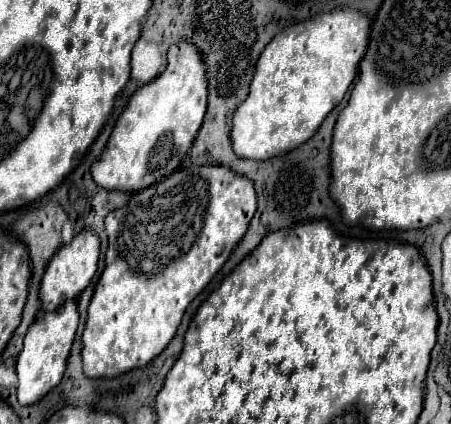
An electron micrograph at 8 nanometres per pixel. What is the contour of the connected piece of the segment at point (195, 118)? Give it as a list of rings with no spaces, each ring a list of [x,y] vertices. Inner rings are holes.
[[[186,41],[172,45],[168,49],[168,65],[164,73],[140,87],[118,117],[106,149],[92,165],[94,181],[104,189],[142,191],[168,177],[186,157],[204,121],[208,105],[206,83],[206,69],[204,61],[200,61],[200,53]]]

